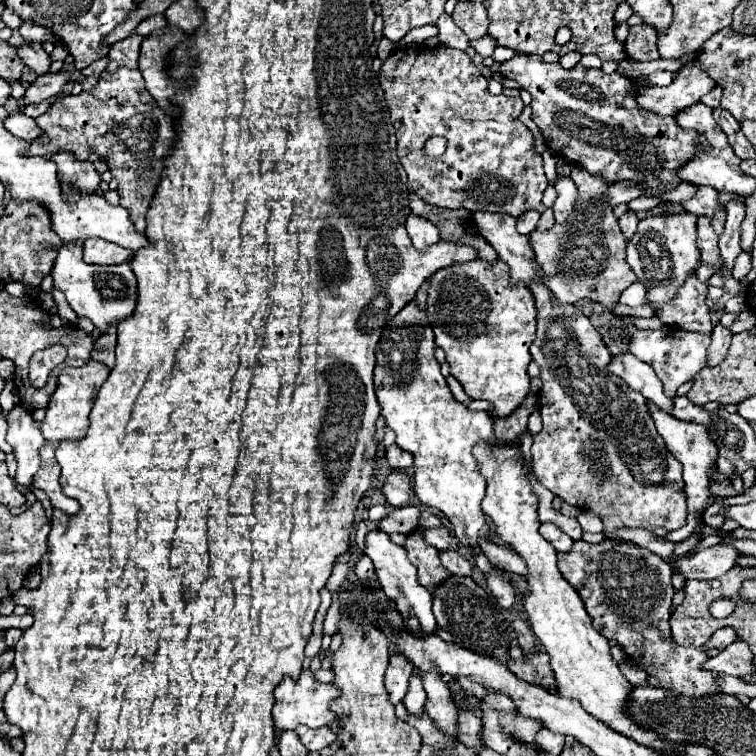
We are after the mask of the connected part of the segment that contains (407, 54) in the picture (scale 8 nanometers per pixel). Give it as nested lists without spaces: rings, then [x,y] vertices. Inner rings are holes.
[[[424,44],[394,48],[384,60],[378,78],[390,108],[390,120],[396,128],[396,152],[408,174],[408,192],[438,208],[466,208],[470,212],[502,212],[510,216],[520,216],[526,210],[546,210],[542,194],[548,180],[542,170],[542,158],[534,148],[532,132],[518,120],[524,108],[522,98],[490,94],[488,80],[462,50],[442,44],[434,48]],[[432,136],[444,136],[448,142],[446,152],[438,158],[430,158],[422,152],[426,140]]]

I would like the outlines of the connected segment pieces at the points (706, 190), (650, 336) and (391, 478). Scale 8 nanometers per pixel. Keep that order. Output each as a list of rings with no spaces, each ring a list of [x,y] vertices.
[[[698,186],[698,192],[690,198],[682,202],[684,210],[696,216],[708,216],[712,218],[712,214],[716,212],[716,208],[720,206],[718,202],[718,192],[710,186]]]
[[[662,326],[658,330],[636,330],[630,338],[630,352],[640,360],[650,364],[664,386],[664,394],[674,398],[678,386],[694,378],[706,366],[706,348],[710,344],[710,334],[686,332],[678,326]]]
[[[392,470],[382,486],[382,494],[386,496],[388,504],[394,508],[402,508],[410,500],[410,478],[404,470]]]

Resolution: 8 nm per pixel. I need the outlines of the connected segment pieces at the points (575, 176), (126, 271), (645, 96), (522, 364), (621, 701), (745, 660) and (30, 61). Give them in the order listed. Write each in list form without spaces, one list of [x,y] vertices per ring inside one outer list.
[[[574,166],[570,176],[580,190],[574,214],[566,218],[566,224],[534,230],[528,240],[544,276],[542,284],[558,298],[558,302],[576,304],[586,298],[612,312],[620,294],[636,280],[636,274],[624,262],[628,240],[612,214],[612,206],[606,206],[606,186],[610,186],[610,182],[582,170],[582,166]]]
[[[62,242],[58,246],[58,256],[54,260],[50,276],[54,278],[54,286],[66,294],[68,304],[80,318],[88,318],[100,332],[112,322],[120,322],[128,318],[136,308],[136,278],[128,264],[118,266],[96,266],[82,262],[82,246],[84,242]]]
[[[690,62],[682,68],[682,76],[666,88],[642,88],[636,92],[636,102],[642,110],[650,110],[658,116],[674,116],[686,106],[700,102],[704,94],[714,88],[714,80],[700,68],[698,62]]]
[[[472,260],[440,268],[430,278],[428,300],[426,300],[426,314],[434,330],[434,342],[446,352],[450,374],[462,384],[462,388],[470,398],[492,402],[496,418],[504,418],[510,412],[514,412],[528,396],[530,376],[526,368],[532,360],[530,344],[534,340],[534,330],[536,330],[534,296],[528,286],[522,286],[522,282],[512,284],[508,272],[510,270],[502,260],[496,262]]]
[[[498,440],[492,444],[478,442],[478,446],[474,446],[474,456],[478,458],[480,472],[488,484],[482,510],[492,518],[496,536],[526,562],[528,594],[522,598],[522,604],[536,638],[550,656],[550,668],[558,682],[558,694],[578,700],[596,720],[608,724],[612,730],[636,740],[638,744],[650,746],[664,754],[674,754],[674,744],[632,722],[626,710],[632,684],[622,676],[618,662],[612,658],[608,640],[592,628],[592,620],[584,610],[582,598],[578,598],[578,592],[560,574],[556,566],[556,550],[538,532],[538,496],[528,480],[528,466],[524,464],[520,446],[502,444]]]
[[[742,640],[732,642],[726,646],[718,656],[708,658],[704,662],[704,670],[718,672],[718,674],[732,674],[732,676],[746,676],[752,672],[752,652],[748,644]]]
[[[24,42],[18,50],[18,56],[26,66],[30,66],[38,74],[46,74],[50,66],[50,56],[42,50],[40,42]]]

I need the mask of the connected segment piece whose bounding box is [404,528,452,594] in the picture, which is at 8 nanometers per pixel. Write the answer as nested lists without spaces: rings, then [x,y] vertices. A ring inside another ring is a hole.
[[[416,528],[406,536],[404,544],[408,552],[408,560],[418,568],[418,582],[434,594],[434,590],[452,574],[442,566],[438,550],[434,550],[426,540],[422,538],[422,530]]]

